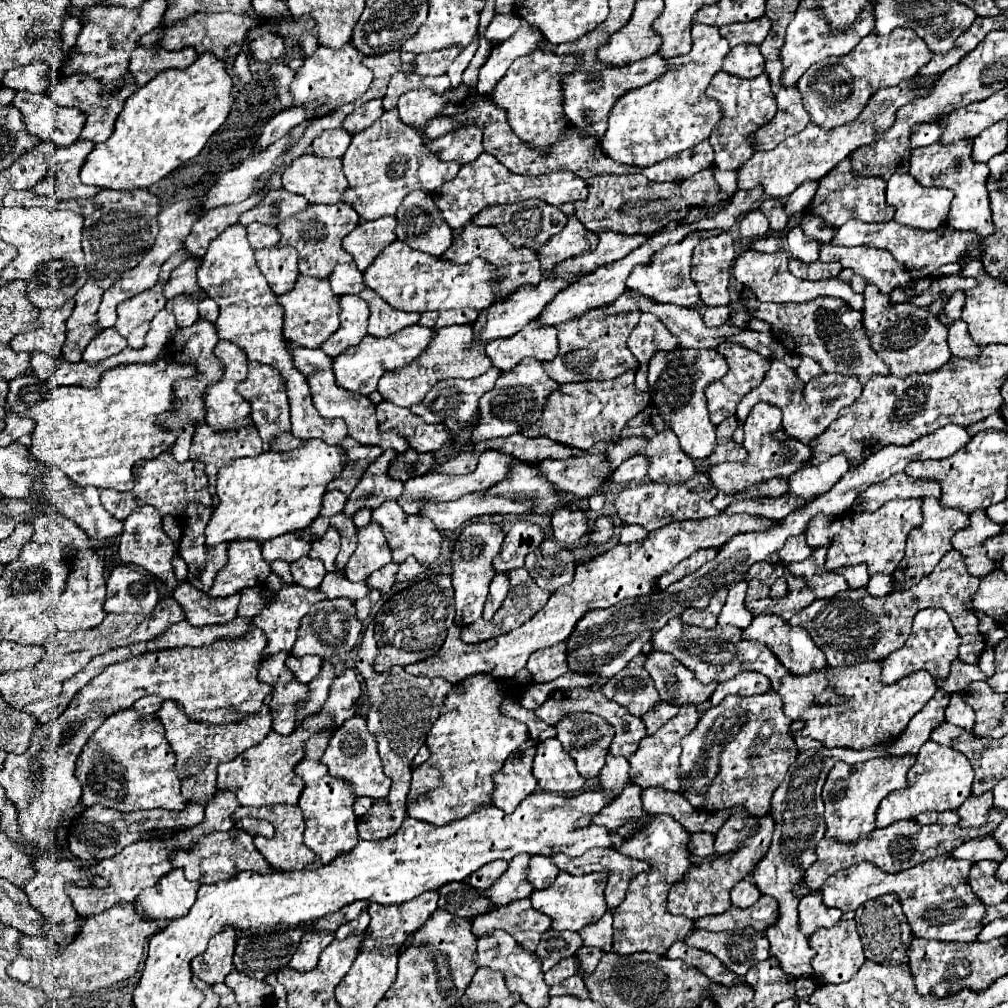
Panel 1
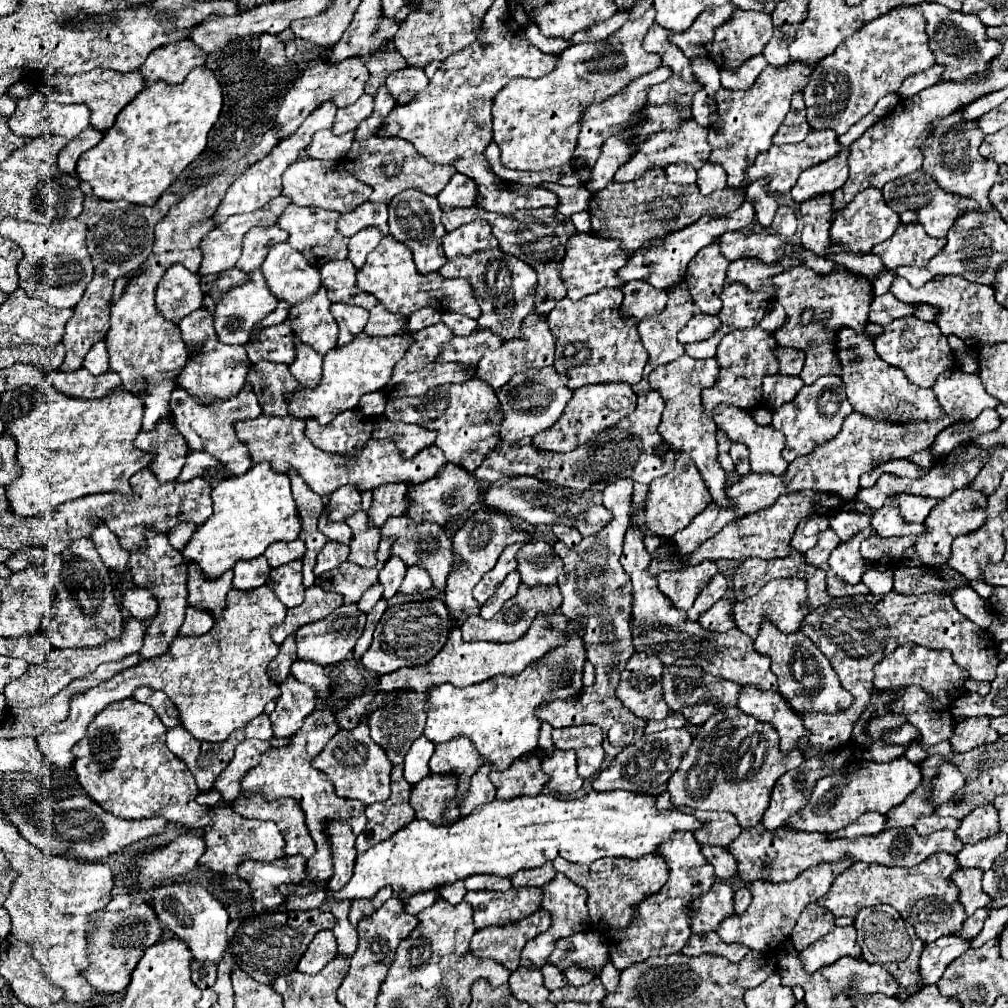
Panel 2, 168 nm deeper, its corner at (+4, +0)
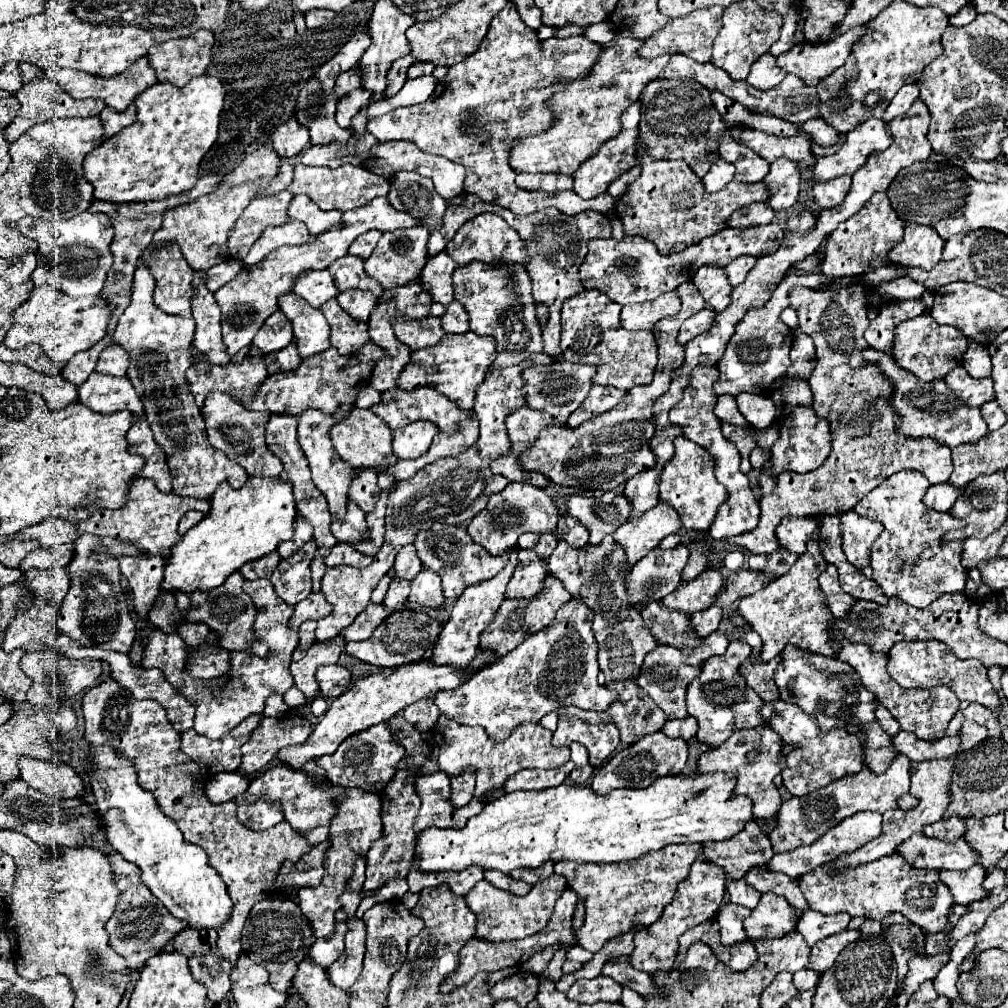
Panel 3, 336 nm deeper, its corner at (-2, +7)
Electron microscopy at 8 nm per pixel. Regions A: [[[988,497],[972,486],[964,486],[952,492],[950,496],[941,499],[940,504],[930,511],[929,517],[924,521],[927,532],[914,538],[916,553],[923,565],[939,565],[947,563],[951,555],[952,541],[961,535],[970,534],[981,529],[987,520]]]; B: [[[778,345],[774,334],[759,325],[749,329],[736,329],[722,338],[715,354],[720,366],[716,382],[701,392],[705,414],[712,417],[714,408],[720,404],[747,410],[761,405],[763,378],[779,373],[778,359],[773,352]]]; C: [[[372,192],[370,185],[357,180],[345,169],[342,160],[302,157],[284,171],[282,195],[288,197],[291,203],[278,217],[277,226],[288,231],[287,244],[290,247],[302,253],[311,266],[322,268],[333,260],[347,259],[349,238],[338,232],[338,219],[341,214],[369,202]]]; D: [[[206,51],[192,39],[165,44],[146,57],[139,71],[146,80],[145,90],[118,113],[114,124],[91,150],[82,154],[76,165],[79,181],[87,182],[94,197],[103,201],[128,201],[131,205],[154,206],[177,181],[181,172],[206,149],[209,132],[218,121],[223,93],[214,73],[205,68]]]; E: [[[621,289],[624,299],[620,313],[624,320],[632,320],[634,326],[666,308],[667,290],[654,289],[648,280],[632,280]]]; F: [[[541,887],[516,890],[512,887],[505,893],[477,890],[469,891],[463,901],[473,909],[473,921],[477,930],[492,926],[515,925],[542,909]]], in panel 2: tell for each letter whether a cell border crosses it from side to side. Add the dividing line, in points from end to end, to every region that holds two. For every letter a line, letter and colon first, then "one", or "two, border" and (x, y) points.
A: one
B: one
C: two, border (291, 203), (327, 208), (340, 214)
D: two, border (204, 67), (194, 67), (180, 83), (172, 85), (158, 80), (152, 85), (146, 85)
E: one
F: one

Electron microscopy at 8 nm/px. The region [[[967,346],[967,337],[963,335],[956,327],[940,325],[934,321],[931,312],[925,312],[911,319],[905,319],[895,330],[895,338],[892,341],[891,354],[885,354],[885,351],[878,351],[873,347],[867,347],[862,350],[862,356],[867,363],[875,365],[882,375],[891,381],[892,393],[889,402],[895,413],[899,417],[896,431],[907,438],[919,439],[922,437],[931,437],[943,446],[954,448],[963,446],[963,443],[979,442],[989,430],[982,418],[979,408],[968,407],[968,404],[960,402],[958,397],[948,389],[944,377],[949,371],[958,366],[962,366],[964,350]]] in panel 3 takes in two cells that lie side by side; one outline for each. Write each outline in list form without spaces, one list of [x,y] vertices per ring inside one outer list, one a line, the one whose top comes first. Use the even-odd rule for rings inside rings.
[[[925,312],[911,319],[905,319],[895,330],[892,341],[892,358],[904,370],[911,371],[917,379],[930,383],[943,379],[949,371],[962,366],[967,337],[956,327],[940,325],[934,321],[931,312]]]
[[[868,346],[862,350],[862,356],[867,363],[875,365],[892,383],[893,390],[889,402],[899,417],[896,431],[900,435],[915,439],[931,437],[943,446],[954,448],[963,446],[963,443],[979,442],[988,434],[989,430],[980,409],[968,407],[968,404],[960,402],[958,397],[948,389],[944,378],[930,383],[921,381],[911,371],[900,367],[892,358],[892,354],[885,354],[885,351],[878,351],[873,347]]]

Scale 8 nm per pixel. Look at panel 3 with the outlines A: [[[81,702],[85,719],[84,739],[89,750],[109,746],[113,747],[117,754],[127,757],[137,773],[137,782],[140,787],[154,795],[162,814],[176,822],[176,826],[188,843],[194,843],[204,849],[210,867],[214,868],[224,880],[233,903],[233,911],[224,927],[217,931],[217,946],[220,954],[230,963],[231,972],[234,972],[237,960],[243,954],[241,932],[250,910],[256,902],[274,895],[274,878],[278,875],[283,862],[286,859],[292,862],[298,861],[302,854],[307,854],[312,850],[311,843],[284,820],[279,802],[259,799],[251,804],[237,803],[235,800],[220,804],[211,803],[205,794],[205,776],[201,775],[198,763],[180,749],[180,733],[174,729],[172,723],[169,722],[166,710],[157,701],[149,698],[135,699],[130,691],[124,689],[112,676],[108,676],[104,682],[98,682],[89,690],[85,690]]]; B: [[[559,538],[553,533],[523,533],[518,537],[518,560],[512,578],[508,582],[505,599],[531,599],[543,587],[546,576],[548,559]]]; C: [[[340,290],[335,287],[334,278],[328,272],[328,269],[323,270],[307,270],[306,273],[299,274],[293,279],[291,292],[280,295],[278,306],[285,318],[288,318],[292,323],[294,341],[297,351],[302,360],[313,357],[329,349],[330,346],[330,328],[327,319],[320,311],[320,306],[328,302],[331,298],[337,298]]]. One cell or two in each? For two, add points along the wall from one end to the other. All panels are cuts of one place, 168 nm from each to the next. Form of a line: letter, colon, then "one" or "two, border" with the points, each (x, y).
A: two, border (237, 803), (236, 817), (246, 826), (253, 829), (262, 830), (283, 820)
B: two, border (520, 549), (532, 550), (546, 566)
C: two, border (290, 292), (294, 292), (318, 308)

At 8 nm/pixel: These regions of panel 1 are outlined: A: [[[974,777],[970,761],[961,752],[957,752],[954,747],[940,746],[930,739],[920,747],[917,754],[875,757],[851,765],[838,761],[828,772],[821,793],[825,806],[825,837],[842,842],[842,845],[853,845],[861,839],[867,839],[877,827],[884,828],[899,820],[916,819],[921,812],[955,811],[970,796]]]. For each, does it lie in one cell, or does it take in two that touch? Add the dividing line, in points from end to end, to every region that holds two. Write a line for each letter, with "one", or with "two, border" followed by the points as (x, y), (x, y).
A: two, border (917, 754), (906, 773), (906, 784), (890, 791), (879, 802), (875, 813), (877, 826)

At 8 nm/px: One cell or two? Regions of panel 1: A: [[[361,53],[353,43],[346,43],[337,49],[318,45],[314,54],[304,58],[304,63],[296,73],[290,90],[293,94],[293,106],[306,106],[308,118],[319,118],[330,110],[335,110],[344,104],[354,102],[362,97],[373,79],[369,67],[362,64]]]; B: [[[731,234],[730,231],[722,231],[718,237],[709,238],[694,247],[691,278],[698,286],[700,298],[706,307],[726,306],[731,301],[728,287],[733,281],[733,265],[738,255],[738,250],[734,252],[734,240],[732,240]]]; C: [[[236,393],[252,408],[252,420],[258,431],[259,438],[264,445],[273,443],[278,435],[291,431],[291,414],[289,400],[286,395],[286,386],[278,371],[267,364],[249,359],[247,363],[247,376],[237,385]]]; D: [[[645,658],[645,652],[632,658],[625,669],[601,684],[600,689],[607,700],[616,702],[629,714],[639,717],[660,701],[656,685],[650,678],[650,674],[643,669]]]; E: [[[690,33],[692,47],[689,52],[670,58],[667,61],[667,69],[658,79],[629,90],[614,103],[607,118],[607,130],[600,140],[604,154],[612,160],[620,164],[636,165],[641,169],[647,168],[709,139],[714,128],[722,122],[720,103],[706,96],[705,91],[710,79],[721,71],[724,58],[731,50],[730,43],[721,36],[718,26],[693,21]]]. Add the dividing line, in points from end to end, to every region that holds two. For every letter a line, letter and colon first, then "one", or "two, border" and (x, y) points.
A: one
B: one
C: one
D: one
E: one

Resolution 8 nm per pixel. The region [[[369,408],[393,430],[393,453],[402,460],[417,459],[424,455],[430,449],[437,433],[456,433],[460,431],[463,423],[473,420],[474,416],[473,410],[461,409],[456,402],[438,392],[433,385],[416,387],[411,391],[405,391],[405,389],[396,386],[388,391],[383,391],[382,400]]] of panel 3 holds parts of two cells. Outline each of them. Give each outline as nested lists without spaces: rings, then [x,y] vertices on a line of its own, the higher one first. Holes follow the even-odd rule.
[[[433,385],[416,387],[411,391],[405,391],[405,389],[396,386],[388,389],[388,391],[383,391],[382,400],[369,408],[373,414],[380,416],[391,430],[423,420],[434,423],[438,427],[439,432],[453,434],[460,431],[463,423],[473,420],[474,416],[473,410],[461,409],[461,407],[457,406],[456,402],[438,392],[437,388],[434,388]]]
[[[423,420],[395,429],[392,433],[393,453],[402,460],[417,459],[430,449],[437,433],[439,429],[434,423]]]

